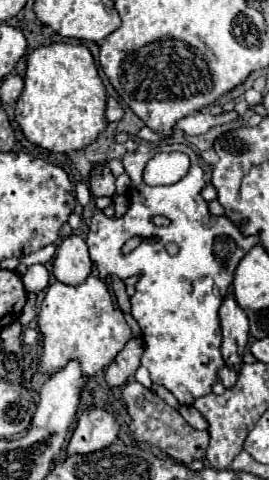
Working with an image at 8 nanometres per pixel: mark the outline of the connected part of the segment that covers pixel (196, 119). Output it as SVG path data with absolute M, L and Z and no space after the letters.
M198 111L198 113L192 113L192 115L184 117L184 119L180 119L178 125L176 125L176 129L182 129L182 131L188 133L188 135L202 135L202 133L206 133L210 127L222 125L222 123L228 123L228 121L234 121L236 117L238 117L236 111L232 111L232 113L222 113L222 115L218 115L218 117L212 117L212 115L206 113L206 111Z

